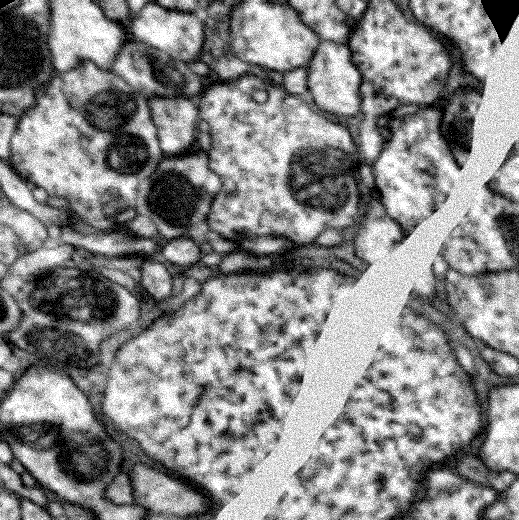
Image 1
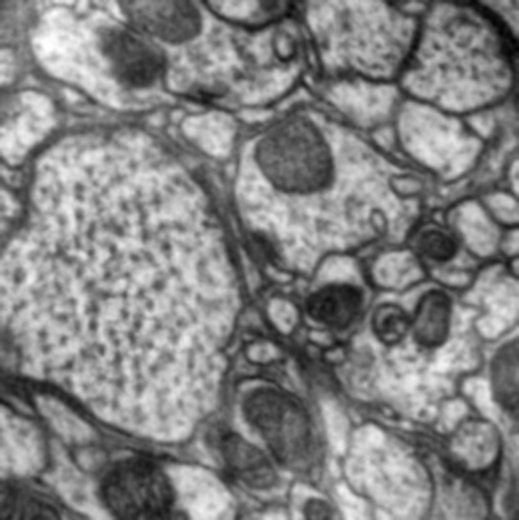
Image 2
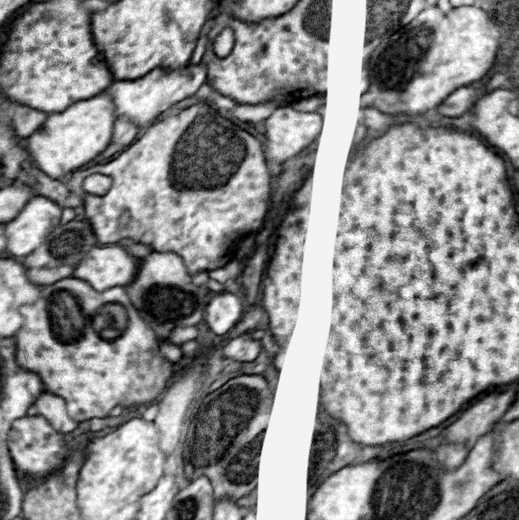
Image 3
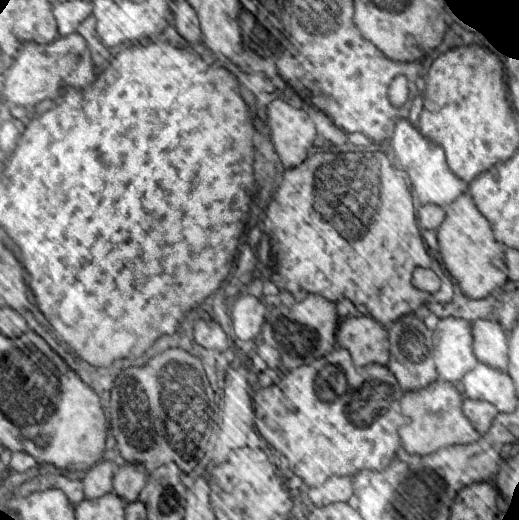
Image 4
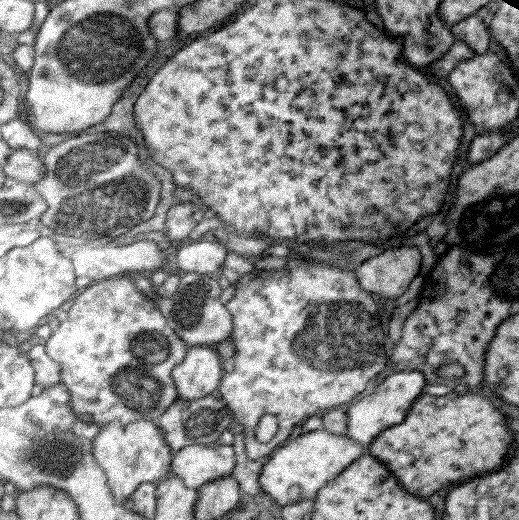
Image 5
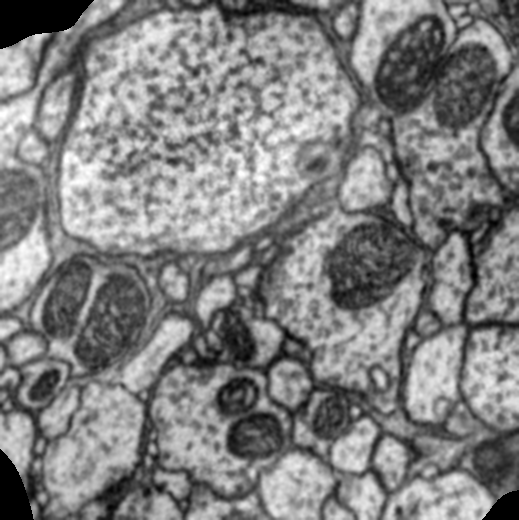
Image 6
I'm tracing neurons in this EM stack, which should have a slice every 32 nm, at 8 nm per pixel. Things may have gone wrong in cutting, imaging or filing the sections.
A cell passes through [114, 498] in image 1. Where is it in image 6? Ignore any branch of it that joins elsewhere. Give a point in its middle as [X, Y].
[33, 150]

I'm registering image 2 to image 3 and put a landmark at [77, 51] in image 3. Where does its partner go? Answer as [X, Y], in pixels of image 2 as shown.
[429, 53]

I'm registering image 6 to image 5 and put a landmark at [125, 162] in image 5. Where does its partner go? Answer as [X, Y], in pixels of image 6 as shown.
[94, 279]

